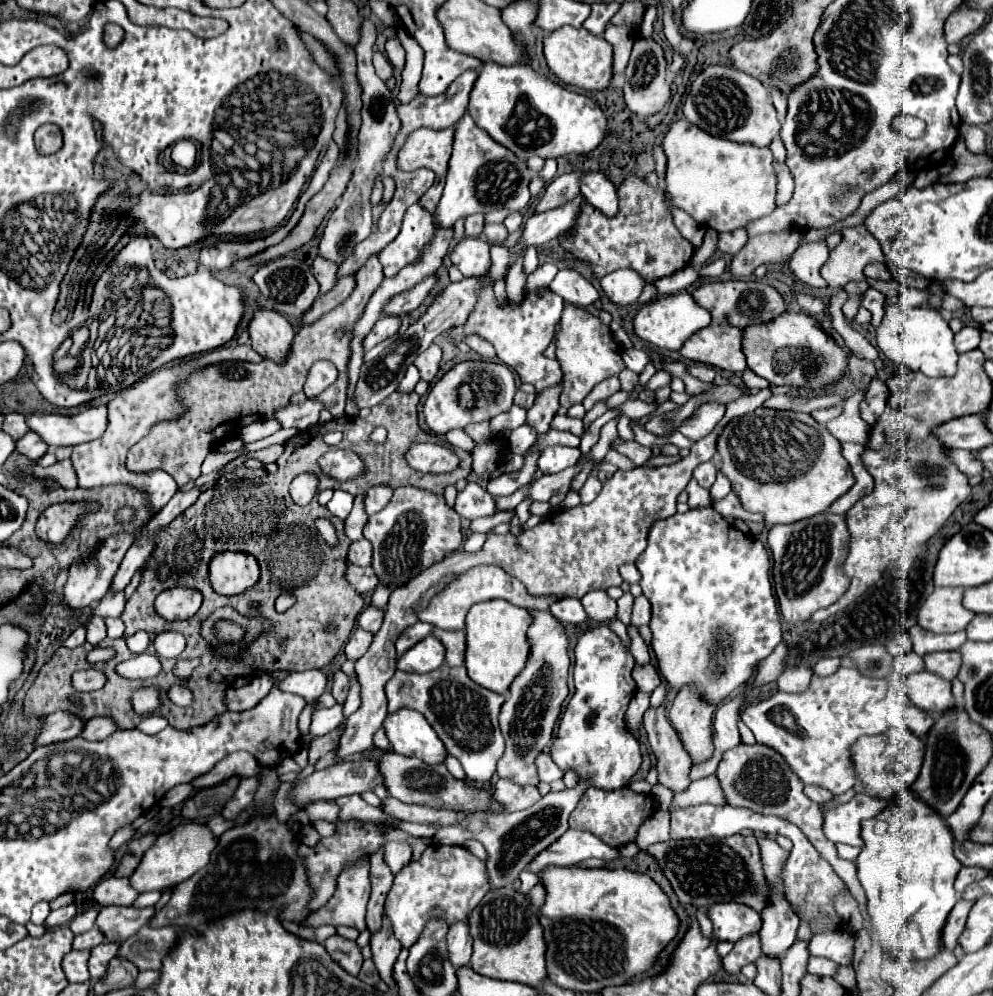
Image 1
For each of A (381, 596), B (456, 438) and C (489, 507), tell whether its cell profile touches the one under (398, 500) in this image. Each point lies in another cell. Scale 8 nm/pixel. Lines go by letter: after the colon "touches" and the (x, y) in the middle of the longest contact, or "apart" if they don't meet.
A: touches (386, 583)
B: apart
C: touches (456, 512)

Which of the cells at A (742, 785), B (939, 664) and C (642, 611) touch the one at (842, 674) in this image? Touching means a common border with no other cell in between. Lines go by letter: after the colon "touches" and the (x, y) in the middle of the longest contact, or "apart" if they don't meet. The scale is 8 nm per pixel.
A: touches (783, 758)
B: apart
C: apart

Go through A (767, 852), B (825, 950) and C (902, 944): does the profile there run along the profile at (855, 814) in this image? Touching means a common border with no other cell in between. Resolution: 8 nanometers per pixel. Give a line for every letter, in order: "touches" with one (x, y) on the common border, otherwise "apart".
A: apart
B: apart
C: touches (870, 818)

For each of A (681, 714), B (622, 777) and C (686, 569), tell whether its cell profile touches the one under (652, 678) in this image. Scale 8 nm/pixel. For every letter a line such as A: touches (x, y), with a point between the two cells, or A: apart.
A: apart
B: touches (633, 678)
C: touches (658, 670)

